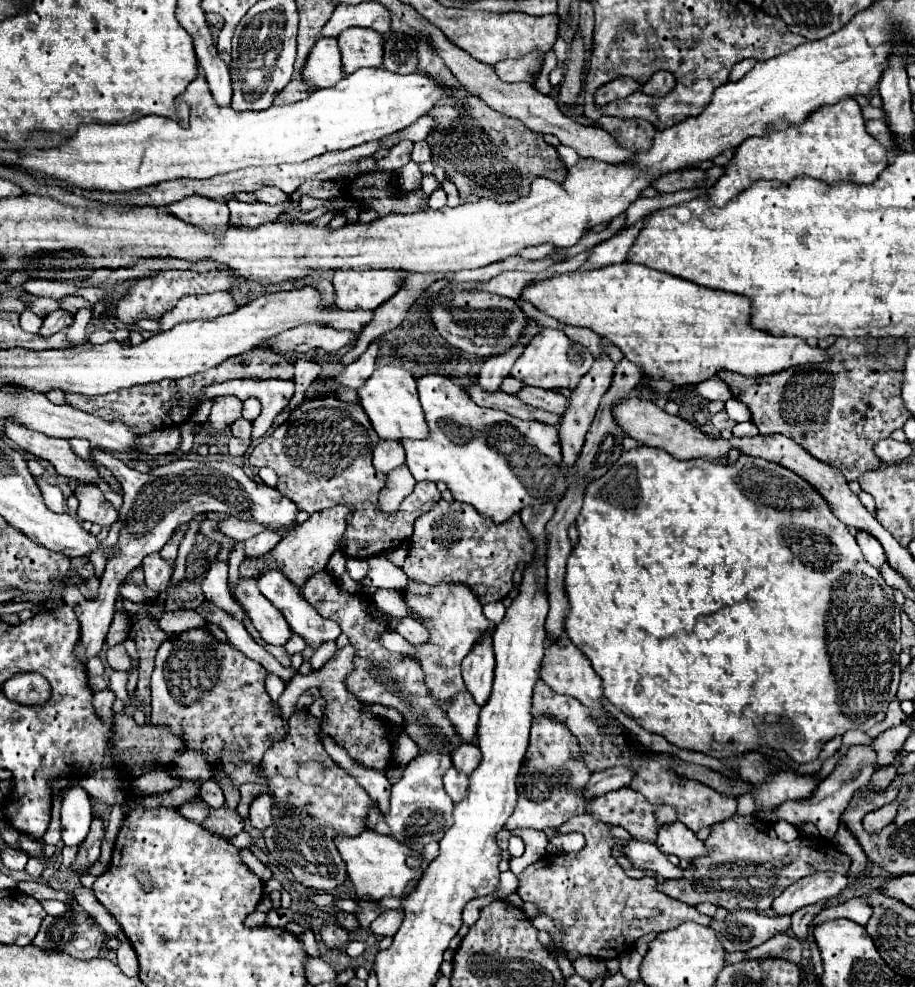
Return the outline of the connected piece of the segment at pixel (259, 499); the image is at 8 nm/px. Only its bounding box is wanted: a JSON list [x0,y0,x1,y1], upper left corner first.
[66,450,298,662]

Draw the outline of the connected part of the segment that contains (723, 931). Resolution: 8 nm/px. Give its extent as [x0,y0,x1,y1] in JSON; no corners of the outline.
[710,910,790,952]

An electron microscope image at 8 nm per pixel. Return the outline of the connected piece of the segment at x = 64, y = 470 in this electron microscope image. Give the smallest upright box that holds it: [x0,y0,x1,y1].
[2,418,98,484]

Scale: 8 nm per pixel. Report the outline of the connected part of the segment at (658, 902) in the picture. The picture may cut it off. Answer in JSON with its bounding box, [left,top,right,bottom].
[518,814,712,960]

